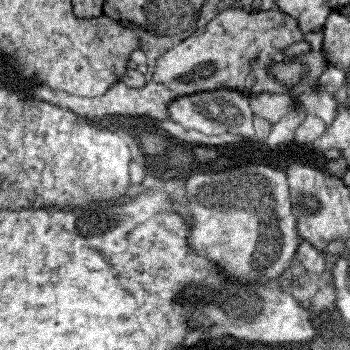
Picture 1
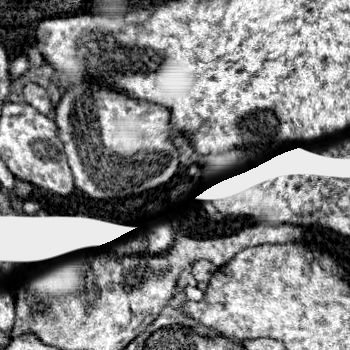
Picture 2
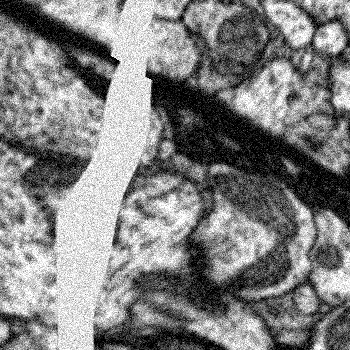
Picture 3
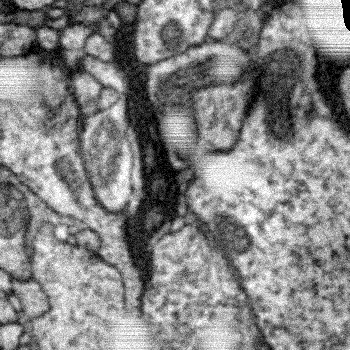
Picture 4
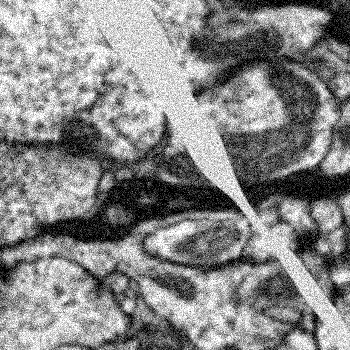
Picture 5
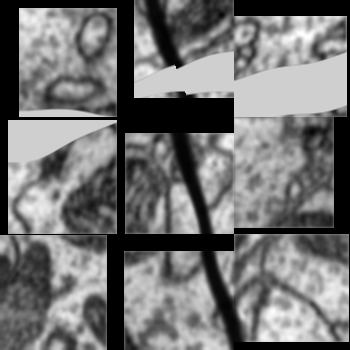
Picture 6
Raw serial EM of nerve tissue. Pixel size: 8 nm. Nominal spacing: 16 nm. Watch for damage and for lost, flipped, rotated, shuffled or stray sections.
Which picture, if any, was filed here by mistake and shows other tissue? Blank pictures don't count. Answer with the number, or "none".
6

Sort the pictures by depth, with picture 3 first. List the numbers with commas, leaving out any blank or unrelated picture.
3, 5, 1, 4, 2

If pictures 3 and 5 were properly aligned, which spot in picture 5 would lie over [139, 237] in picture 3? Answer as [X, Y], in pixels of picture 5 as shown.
[128, 96]

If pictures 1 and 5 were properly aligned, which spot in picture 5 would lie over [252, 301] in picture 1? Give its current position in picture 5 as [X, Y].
[272, 44]

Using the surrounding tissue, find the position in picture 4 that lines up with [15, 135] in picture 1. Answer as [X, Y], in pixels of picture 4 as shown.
[183, 344]

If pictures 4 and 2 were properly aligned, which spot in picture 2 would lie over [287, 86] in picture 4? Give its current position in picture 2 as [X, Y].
[114, 47]

